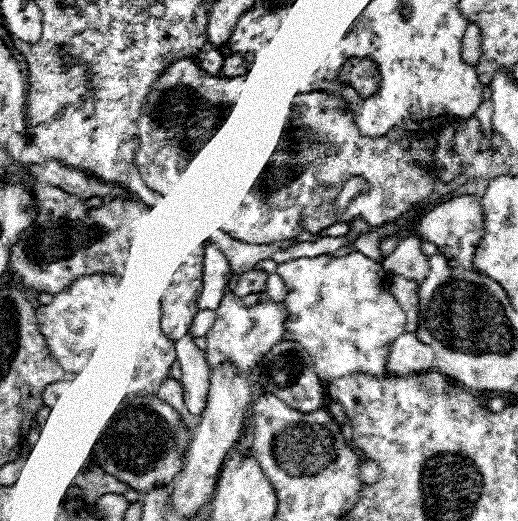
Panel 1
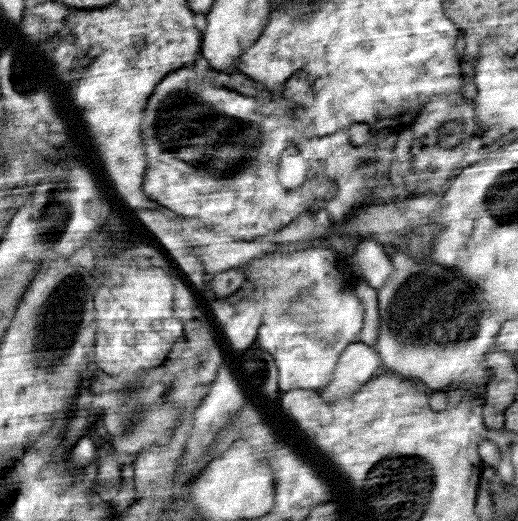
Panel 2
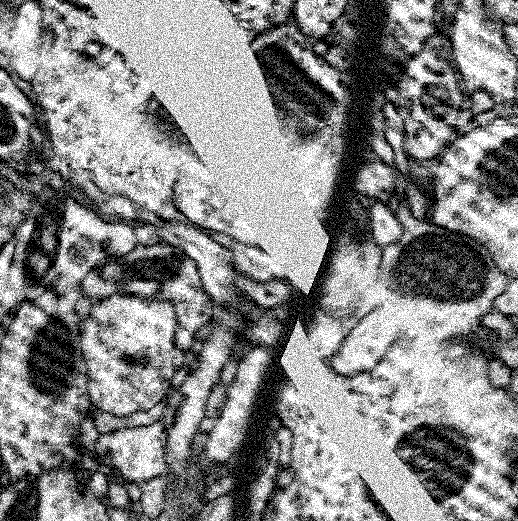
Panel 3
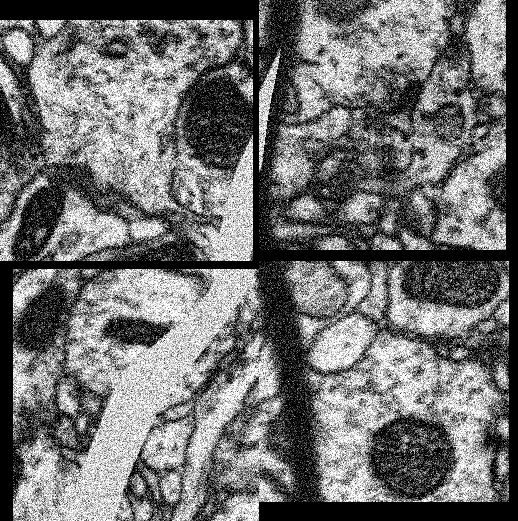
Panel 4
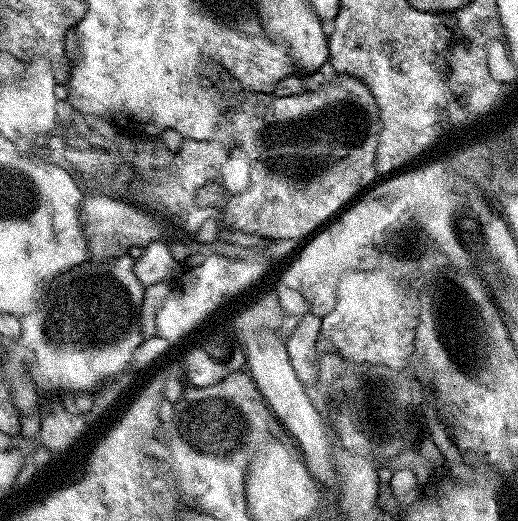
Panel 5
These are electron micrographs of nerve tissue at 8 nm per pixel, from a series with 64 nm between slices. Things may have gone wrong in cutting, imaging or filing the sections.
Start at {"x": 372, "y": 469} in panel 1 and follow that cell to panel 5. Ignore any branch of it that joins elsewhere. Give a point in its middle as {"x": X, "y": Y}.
{"x": 153, "y": 449}

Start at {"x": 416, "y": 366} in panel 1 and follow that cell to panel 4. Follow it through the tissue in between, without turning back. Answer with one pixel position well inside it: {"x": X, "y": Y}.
{"x": 340, "y": 346}

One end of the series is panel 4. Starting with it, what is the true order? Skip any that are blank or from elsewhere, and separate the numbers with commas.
4, 3, 2, 5, 1

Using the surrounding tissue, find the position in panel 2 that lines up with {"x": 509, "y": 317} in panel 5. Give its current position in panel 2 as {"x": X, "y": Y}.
{"x": 2, "y": 320}

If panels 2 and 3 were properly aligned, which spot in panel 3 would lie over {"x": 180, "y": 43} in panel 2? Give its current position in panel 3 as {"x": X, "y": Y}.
{"x": 273, "y": 4}

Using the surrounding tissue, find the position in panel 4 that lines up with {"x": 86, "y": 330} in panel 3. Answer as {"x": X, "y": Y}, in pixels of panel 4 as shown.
{"x": 81, "y": 301}

